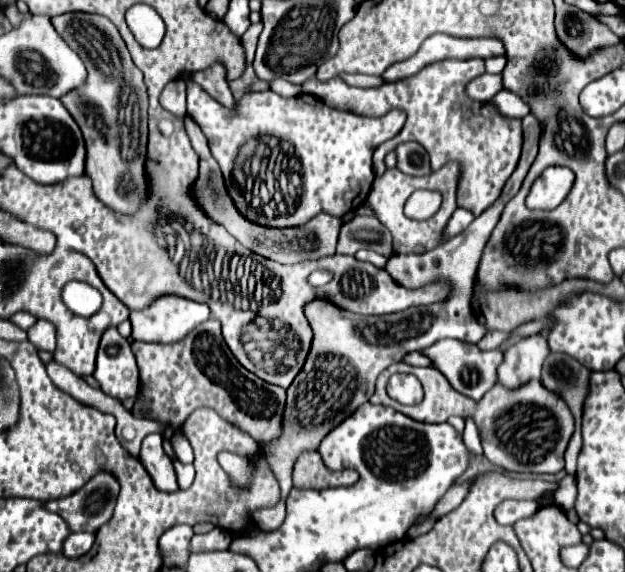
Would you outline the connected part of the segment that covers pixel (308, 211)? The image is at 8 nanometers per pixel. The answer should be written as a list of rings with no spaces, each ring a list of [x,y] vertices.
[[[183,72],[183,80],[187,84],[187,114],[201,126],[203,134],[209,140],[209,148],[213,158],[219,162],[229,194],[233,196],[233,160],[243,144],[257,136],[277,136],[287,140],[295,148],[295,156],[301,160],[301,196],[293,206],[293,212],[287,216],[267,216],[257,208],[251,208],[247,200],[235,200],[249,220],[265,224],[265,226],[293,226],[305,224],[319,212],[329,212],[333,216],[343,216],[349,210],[357,210],[365,204],[367,194],[371,190],[375,174],[372,169],[373,148],[391,140],[405,124],[403,110],[391,110],[383,116],[359,116],[353,112],[343,112],[327,106],[317,96],[299,94],[295,98],[283,98],[273,90],[267,92],[251,92],[239,104],[237,112],[229,112],[229,108],[217,104],[197,82],[189,78],[189,72]]]

